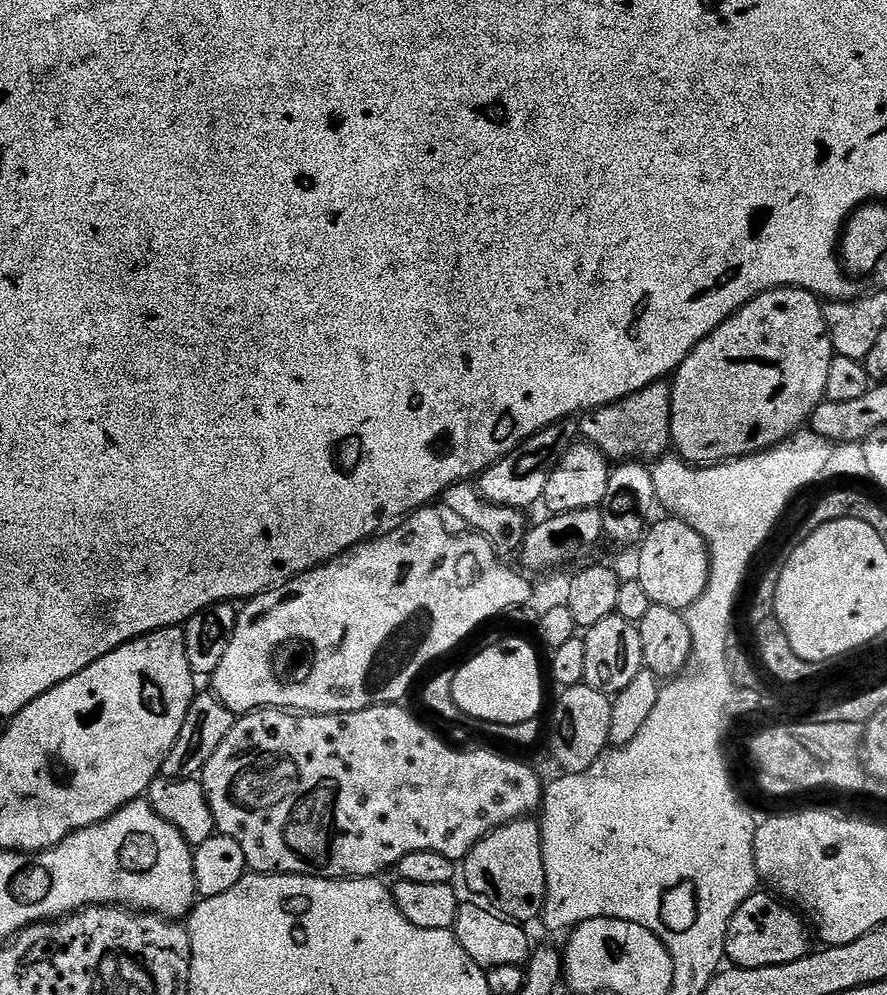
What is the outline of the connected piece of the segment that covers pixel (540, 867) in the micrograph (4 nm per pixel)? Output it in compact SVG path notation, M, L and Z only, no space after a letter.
M532 818L511 820L496 828L490 835L485 836L474 845L472 851L462 861L462 880L468 883L468 888L473 892L473 897L487 902L495 911L510 920L525 922L541 915L544 911L544 899L546 898L546 866L542 854L542 834L540 824Z

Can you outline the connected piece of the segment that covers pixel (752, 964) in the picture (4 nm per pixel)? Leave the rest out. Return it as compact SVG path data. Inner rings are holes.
M757 890L750 898L746 898L746 902L742 902L742 906L738 906L730 922L724 947L725 957L738 968L765 968L798 962L810 951L809 929L806 924L804 929L803 923L805 921L783 899Z

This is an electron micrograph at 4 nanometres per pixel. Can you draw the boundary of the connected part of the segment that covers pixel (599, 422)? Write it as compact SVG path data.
M651 384L618 402L581 415L578 432L587 443L612 462L652 462L672 444L672 385Z

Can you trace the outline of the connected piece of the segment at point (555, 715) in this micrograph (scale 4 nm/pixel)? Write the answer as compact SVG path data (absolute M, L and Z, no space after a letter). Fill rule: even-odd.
M576 684L559 693L552 712L552 756L565 773L585 772L609 747L612 701L589 684Z

